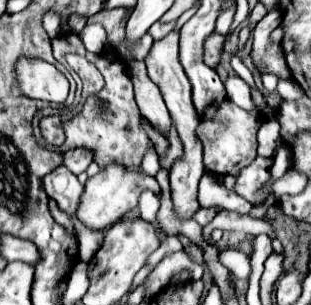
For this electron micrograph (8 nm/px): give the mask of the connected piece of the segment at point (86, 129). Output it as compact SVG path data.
M63 34L57 40L53 40L53 54L59 62L65 62L65 58L61 54L83 54L105 76L105 88L99 94L89 96L87 102L83 104L83 110L75 118L71 118L63 124L67 138L59 150L65 152L65 150L73 150L73 148L89 148L95 152L95 162L101 168L105 168L109 164L121 164L131 170L139 168L143 152L149 144L149 138L141 128L141 112L135 102L133 82L129 78L127 66L117 60L115 52L103 52L103 54L87 52L77 34Z

